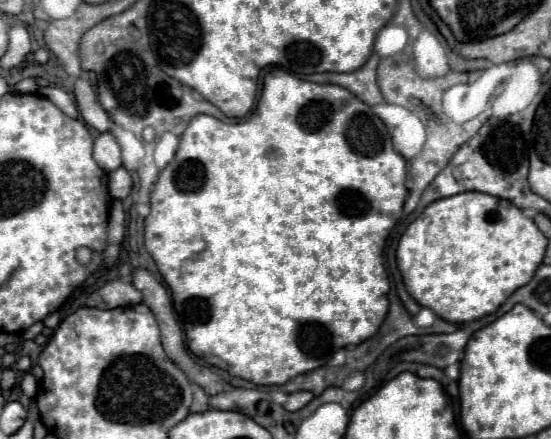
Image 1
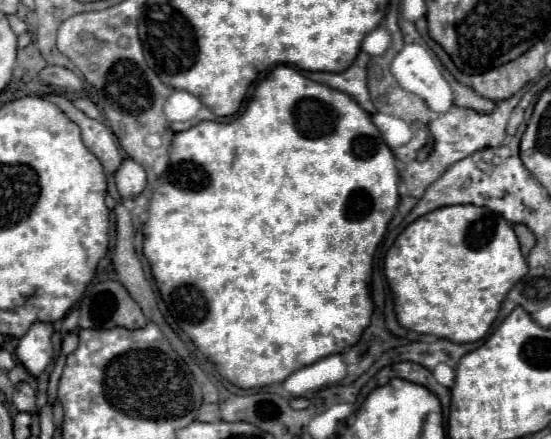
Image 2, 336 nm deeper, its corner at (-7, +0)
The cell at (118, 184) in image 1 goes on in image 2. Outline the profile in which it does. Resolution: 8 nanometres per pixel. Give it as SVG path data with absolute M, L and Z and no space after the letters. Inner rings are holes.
M127 158L121 162L119 170L115 172L115 184L121 198L137 198L147 184L147 174L141 164Z

